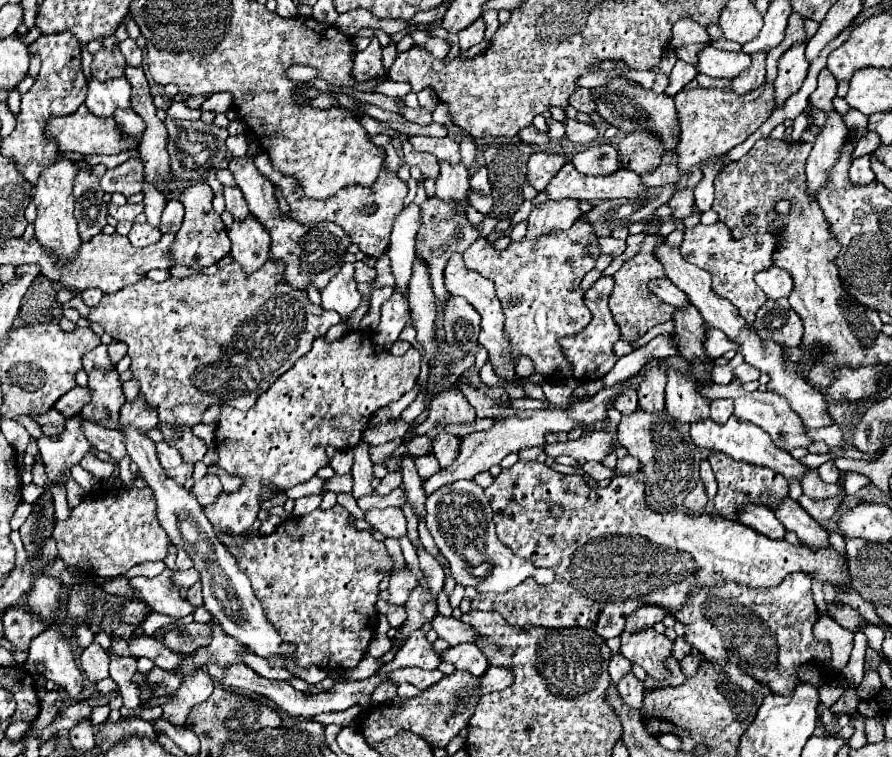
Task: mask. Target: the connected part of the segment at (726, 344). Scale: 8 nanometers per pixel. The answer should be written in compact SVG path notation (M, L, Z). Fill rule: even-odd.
M706 329L706 341L704 341L704 351L710 359L722 357L726 351L736 349L739 353L739 362L743 363L744 358L740 353L741 349L738 344L730 341L728 337L719 329Z

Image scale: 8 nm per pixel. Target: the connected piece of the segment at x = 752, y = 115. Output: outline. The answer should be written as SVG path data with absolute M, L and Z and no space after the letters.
M766 83L758 91L752 91L752 95L734 95L730 87L722 87L722 89L698 87L690 91L684 89L674 97L674 103L680 115L680 133L682 133L680 145L676 149L682 177L668 205L672 209L672 219L684 221L688 215L692 215L694 209L694 189L700 183L698 163L718 153L720 155L728 153L732 147L746 141L772 115L776 107L774 107L774 87Z

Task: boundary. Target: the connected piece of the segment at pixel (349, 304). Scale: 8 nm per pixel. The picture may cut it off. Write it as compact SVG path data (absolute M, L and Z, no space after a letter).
M344 263L340 273L332 277L332 281L320 291L320 295L322 295L322 309L336 311L344 319L348 319L360 307L362 301L354 281L354 265Z

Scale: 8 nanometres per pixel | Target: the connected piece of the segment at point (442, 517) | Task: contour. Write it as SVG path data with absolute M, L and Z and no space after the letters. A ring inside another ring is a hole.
M456 481L440 487L426 499L426 511L426 527L440 553L448 559L456 583L466 587L472 585L478 591L504 593L522 583L526 577L533 577L542 585L550 584L555 579L553 570L534 567L532 561L514 555L498 541L490 503L484 495L484 489L474 481Z

